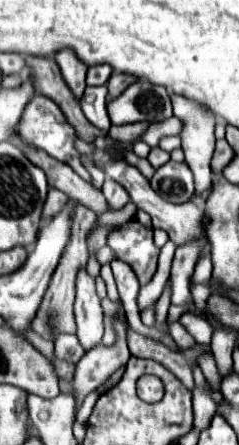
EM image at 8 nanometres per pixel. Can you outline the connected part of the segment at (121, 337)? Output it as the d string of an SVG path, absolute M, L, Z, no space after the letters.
M121 309L115 315L115 331L117 331L117 343L111 347L97 345L89 349L81 361L75 365L75 375L73 375L73 397L75 397L75 413L83 405L85 397L101 387L105 377L113 375L117 369L127 365L131 353L127 349L125 341L125 311Z

